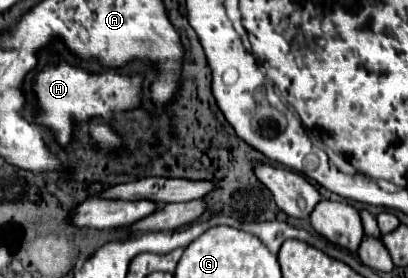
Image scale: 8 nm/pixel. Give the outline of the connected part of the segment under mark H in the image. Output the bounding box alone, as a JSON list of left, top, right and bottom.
[34,61,142,145]

